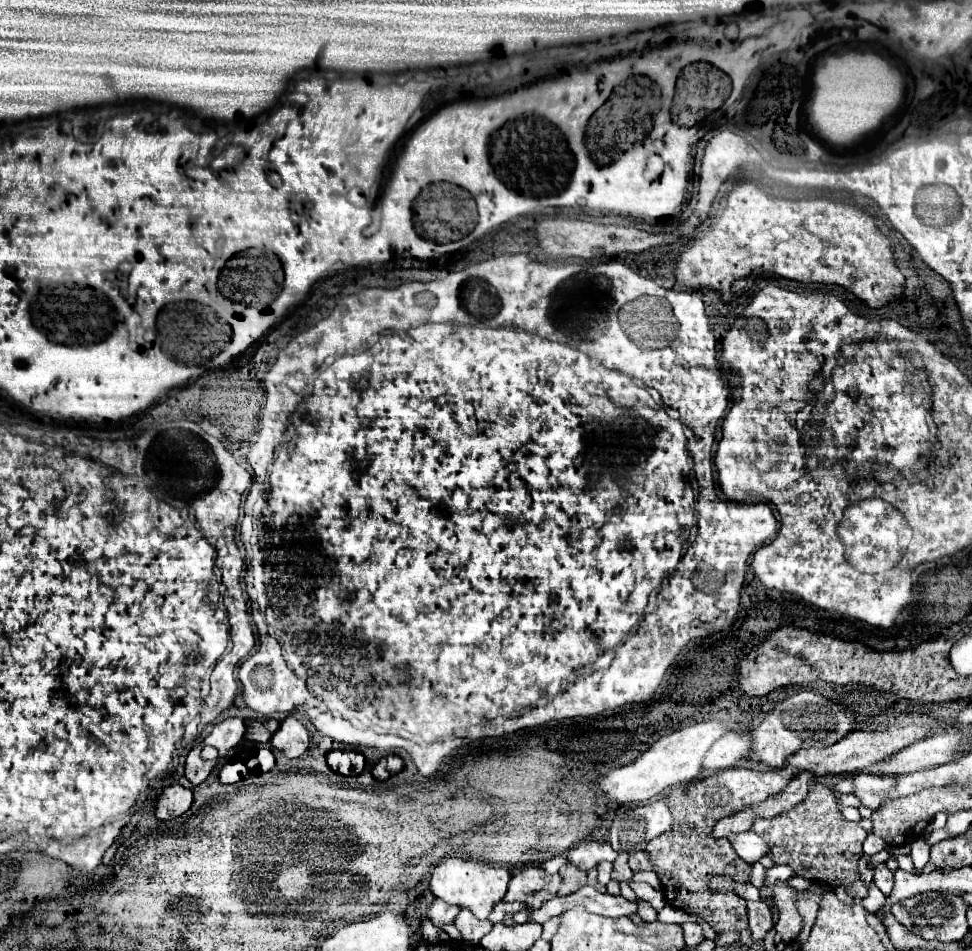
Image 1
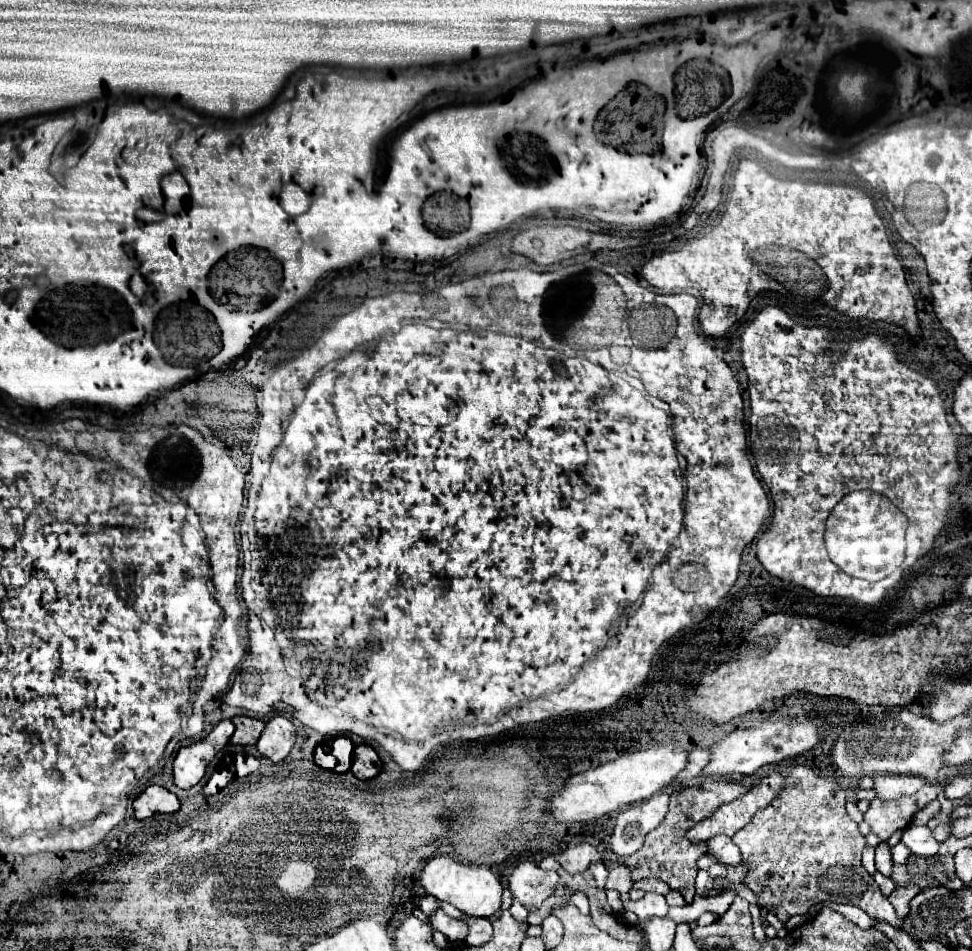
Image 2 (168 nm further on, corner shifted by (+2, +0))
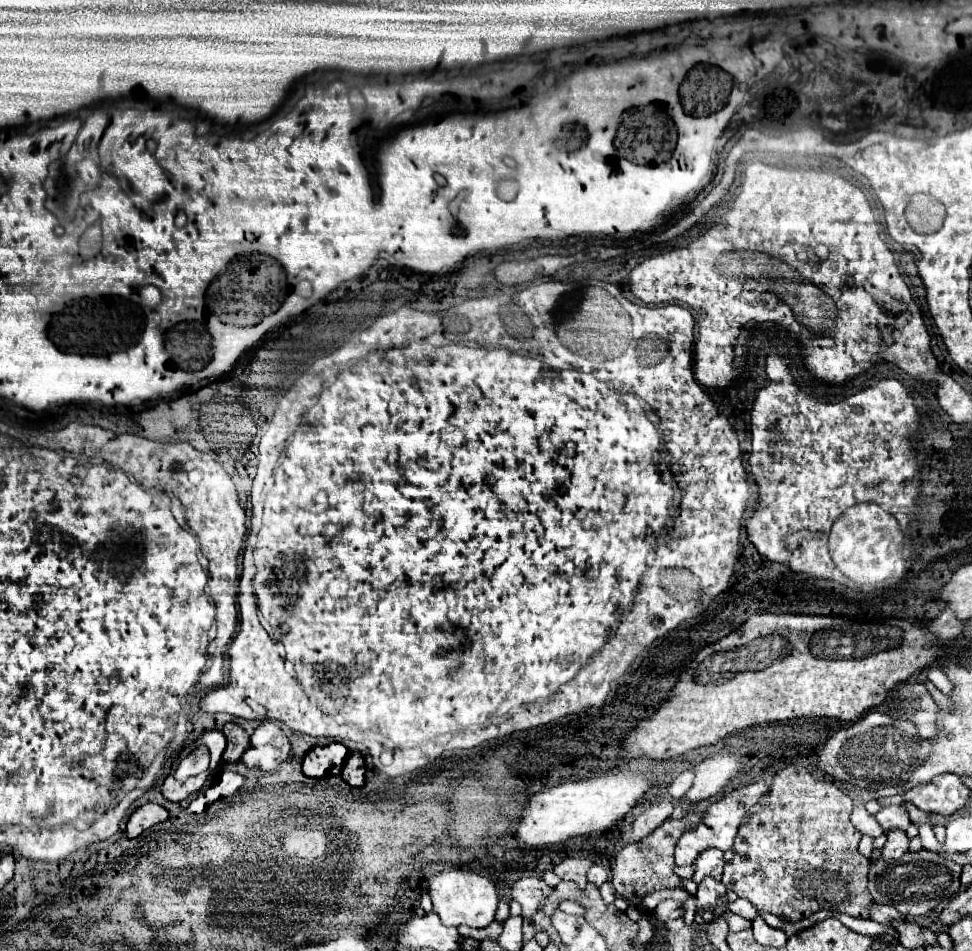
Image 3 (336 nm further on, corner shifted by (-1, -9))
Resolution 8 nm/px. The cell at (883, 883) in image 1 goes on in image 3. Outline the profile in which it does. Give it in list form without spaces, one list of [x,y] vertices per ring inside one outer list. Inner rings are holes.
[[[891,830],[887,834],[887,842],[881,850],[881,858],[889,858],[889,860],[897,860],[901,858],[909,848],[909,838],[905,836],[903,830]]]

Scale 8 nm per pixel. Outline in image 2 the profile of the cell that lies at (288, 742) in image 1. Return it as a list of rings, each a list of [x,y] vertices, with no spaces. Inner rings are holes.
[[[276,715],[270,721],[266,721],[266,727],[260,739],[256,741],[256,749],[260,755],[278,763],[290,753],[294,739],[296,739],[296,729],[290,723],[290,719]]]

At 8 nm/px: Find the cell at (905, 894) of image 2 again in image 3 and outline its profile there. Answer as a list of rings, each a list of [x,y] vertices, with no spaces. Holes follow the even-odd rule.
[[[873,904],[873,908],[871,908],[871,920],[881,922],[881,924],[885,924],[885,926],[891,926],[891,922],[895,922],[895,920],[905,920],[905,916],[901,916],[899,910],[893,910],[893,906]]]

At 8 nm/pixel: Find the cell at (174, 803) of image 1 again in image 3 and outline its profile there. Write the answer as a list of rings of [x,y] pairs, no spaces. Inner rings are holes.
[[[143,804],[141,808],[137,808],[131,814],[131,818],[127,822],[127,832],[125,834],[129,838],[135,838],[143,830],[147,830],[147,828],[159,824],[159,822],[165,822],[167,818],[169,818],[169,812],[163,806],[159,806],[159,804]]]

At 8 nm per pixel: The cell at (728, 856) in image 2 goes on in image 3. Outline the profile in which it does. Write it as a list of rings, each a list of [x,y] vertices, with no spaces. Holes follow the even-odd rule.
[[[709,848],[707,852],[701,852],[695,862],[695,876],[693,880],[699,884],[705,876],[713,876],[717,880],[722,879],[723,874],[723,852]]]

